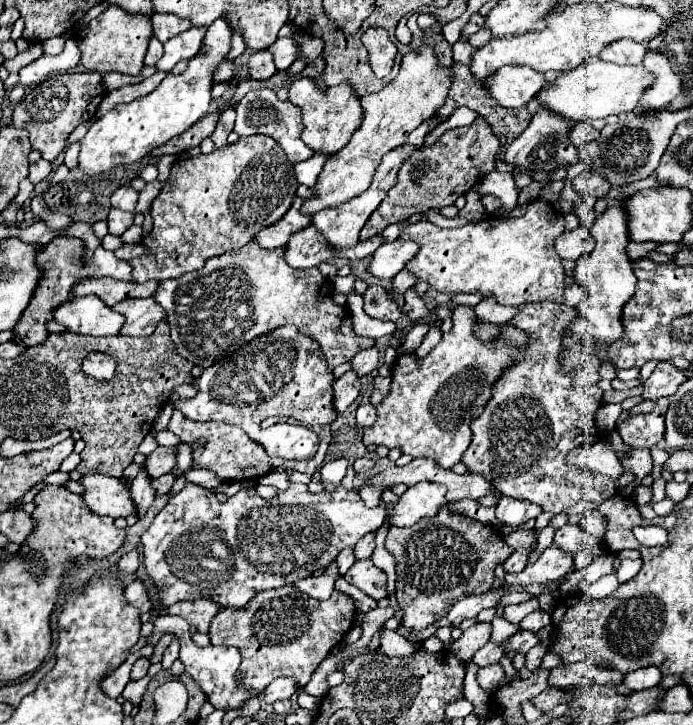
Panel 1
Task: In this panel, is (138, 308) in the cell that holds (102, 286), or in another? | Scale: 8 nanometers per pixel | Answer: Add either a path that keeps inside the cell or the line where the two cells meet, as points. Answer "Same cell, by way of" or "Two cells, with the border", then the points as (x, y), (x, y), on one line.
Two cells, with the border (112, 308), (116, 303), (119, 303), (120, 301), (125, 301), (129, 298), (152, 298)

